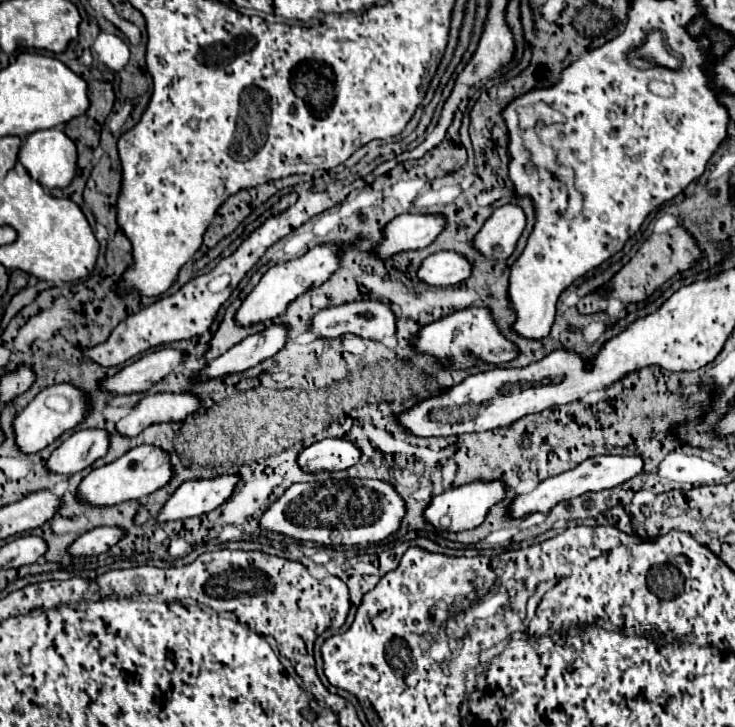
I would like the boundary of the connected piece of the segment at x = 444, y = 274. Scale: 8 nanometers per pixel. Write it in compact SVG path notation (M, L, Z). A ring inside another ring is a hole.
M437 252L431 254L425 264L421 264L421 280L425 280L431 286L455 286L463 280L467 280L473 272L473 262L457 252Z

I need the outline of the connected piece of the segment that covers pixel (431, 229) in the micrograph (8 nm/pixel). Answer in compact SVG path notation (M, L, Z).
M403 214L391 220L385 228L385 240L377 254L389 258L393 254L429 246L447 226L445 214Z

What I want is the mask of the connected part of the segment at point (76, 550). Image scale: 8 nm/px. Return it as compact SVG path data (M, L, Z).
M99 526L89 532L85 532L81 538L77 538L69 552L71 556L95 556L107 552L111 546L115 546L125 536L125 530L119 526Z

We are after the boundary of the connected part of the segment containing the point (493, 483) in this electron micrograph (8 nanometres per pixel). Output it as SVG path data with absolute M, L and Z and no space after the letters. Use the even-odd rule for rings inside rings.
M475 480L457 488L451 488L439 496L435 496L431 500L431 504L425 510L425 520L431 522L437 530L441 532L461 532L461 530L471 530L477 528L485 516L489 514L489 510L505 500L509 494L507 484L503 480Z

